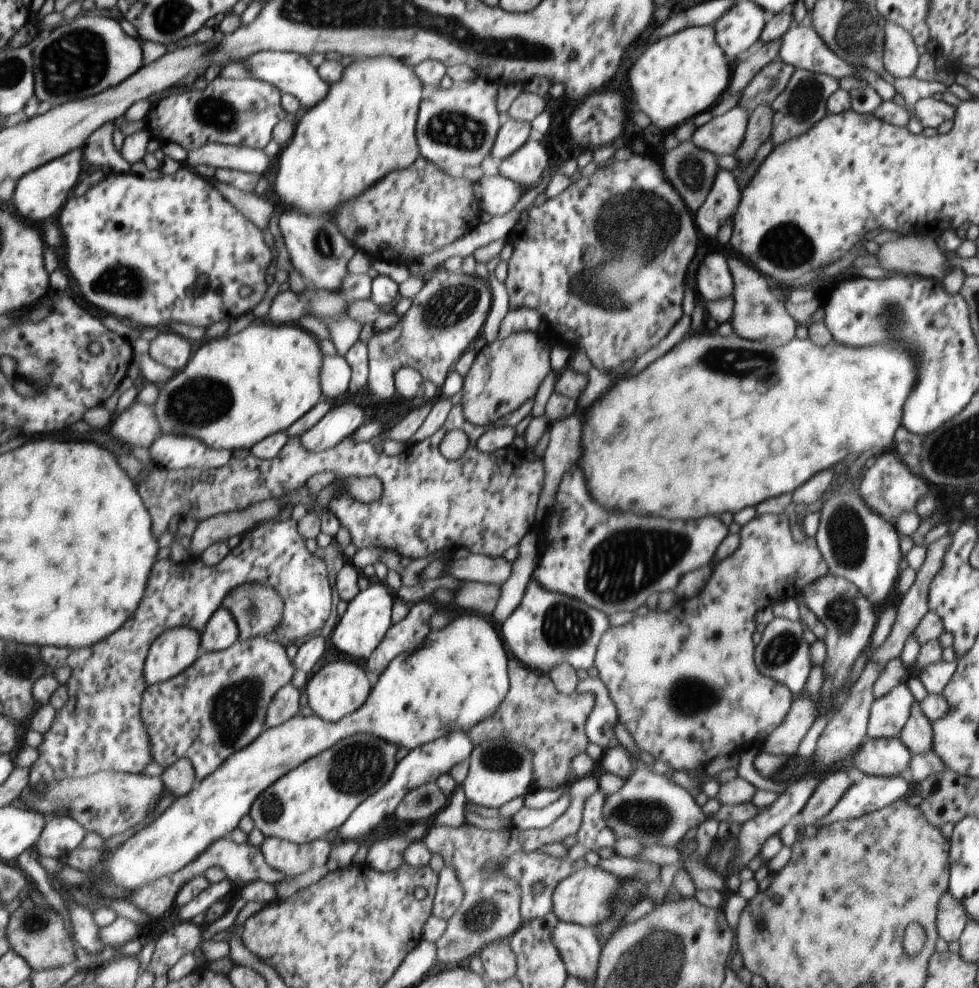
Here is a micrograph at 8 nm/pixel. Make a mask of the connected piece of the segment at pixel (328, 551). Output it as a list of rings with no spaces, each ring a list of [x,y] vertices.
[[[333,539],[331,544],[329,544],[326,548],[317,548],[317,555],[320,558],[323,558],[328,562],[329,568],[329,586],[333,584],[333,594],[335,594],[335,602],[333,602],[333,612],[331,615],[333,616],[330,619],[330,622],[327,624],[327,627],[323,630],[315,630],[313,634],[309,634],[307,638],[297,638],[297,640],[293,640],[290,643],[295,644],[297,648],[299,648],[304,643],[308,642],[311,638],[316,638],[320,636],[322,633],[324,635],[330,634],[330,631],[336,624],[337,615],[338,615],[338,603],[341,601],[337,588],[336,588],[336,578],[339,575],[339,572],[345,568],[345,566],[349,563],[347,556],[345,556],[343,550],[341,550],[341,546],[337,544],[337,540]]]

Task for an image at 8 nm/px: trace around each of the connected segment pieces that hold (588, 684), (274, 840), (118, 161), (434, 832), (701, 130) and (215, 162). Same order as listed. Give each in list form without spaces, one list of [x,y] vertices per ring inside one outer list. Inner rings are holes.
[[[587,677],[585,680],[578,680],[575,691],[593,696],[594,706],[585,720],[584,732],[589,742],[605,750],[609,740],[614,737],[614,727],[618,720],[618,713],[609,699],[606,687],[597,677]]]
[[[267,837],[261,850],[272,868],[287,877],[294,877],[311,868],[328,866],[334,846],[334,842],[325,839],[300,844],[278,837]]]
[[[114,120],[105,122],[99,130],[95,130],[83,147],[83,155],[89,164],[96,166],[106,165],[114,174],[127,174],[130,164],[116,151],[117,136],[114,133]]]
[[[583,776],[573,781],[565,790],[570,795],[570,804],[550,826],[541,829],[520,830],[511,826],[511,830],[495,833],[472,825],[462,825],[457,829],[428,826],[427,832],[420,838],[420,844],[443,859],[443,865],[450,867],[461,886],[462,900],[458,908],[446,920],[445,931],[433,943],[436,951],[435,962],[447,967],[466,964],[473,956],[492,943],[497,943],[511,934],[521,924],[519,918],[519,886],[511,878],[493,870],[485,874],[484,864],[487,860],[505,860],[516,852],[527,853],[538,850],[545,844],[560,842],[569,836],[576,836],[582,818],[582,803],[587,796],[598,790],[598,779],[595,776]]]
[[[735,106],[725,114],[715,116],[703,126],[695,128],[691,142],[696,148],[715,156],[733,155],[741,145],[748,116],[747,111]]]
[[[212,143],[188,153],[185,164],[193,168],[207,165],[216,170],[234,169],[263,177],[271,168],[271,158],[262,149]]]

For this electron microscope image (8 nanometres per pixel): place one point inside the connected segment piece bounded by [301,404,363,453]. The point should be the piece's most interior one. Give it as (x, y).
(342, 421)

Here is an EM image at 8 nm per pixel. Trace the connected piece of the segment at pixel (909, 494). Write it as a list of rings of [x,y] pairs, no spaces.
[[[882,452],[875,460],[873,466],[869,466],[863,478],[860,479],[859,488],[857,493],[868,504],[868,508],[872,509],[873,513],[879,514],[885,521],[896,522],[897,517],[902,512],[913,511],[916,503],[929,495],[929,488],[927,486],[929,482],[923,480],[923,478],[917,478],[913,476],[899,460],[895,454],[891,452]]]

